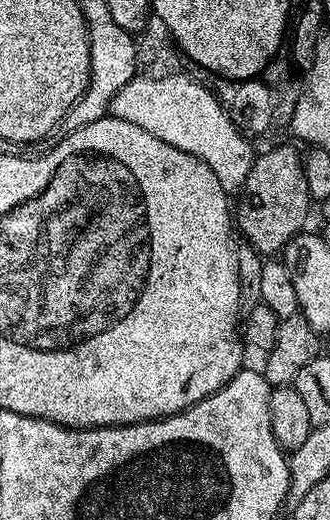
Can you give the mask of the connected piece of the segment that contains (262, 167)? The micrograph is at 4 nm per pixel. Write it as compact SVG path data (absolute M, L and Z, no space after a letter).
M274 146L267 154L259 153L240 191L242 199L236 202L237 229L240 234L242 229L243 236L250 241L249 249L263 256L281 255L305 227L302 225L306 222L306 205L311 205L312 199L308 180L304 180L303 155L294 146Z

